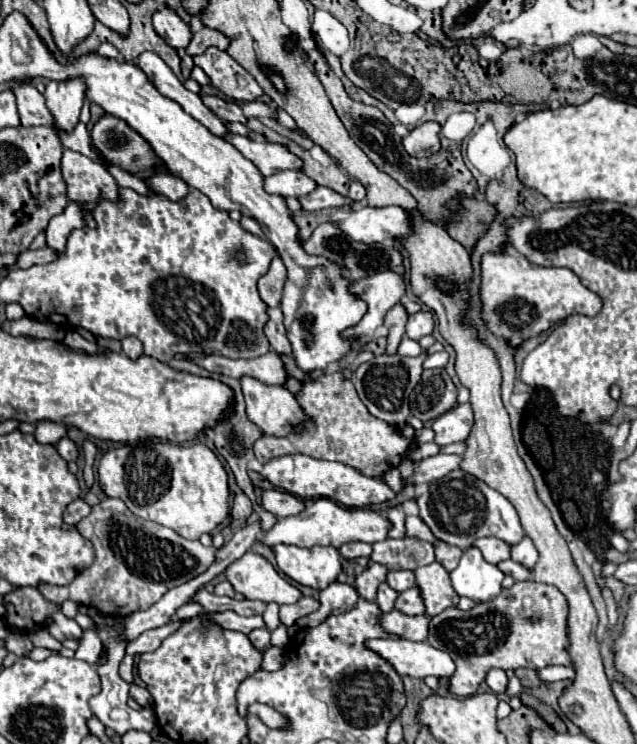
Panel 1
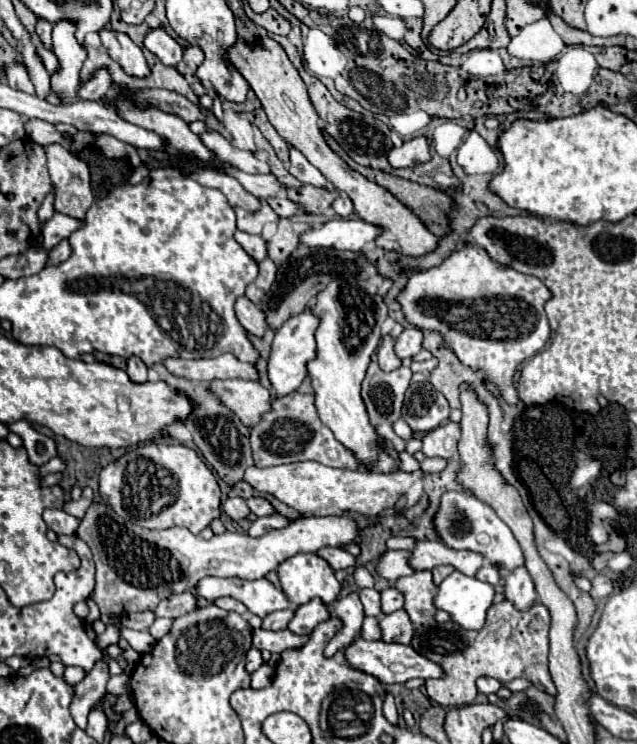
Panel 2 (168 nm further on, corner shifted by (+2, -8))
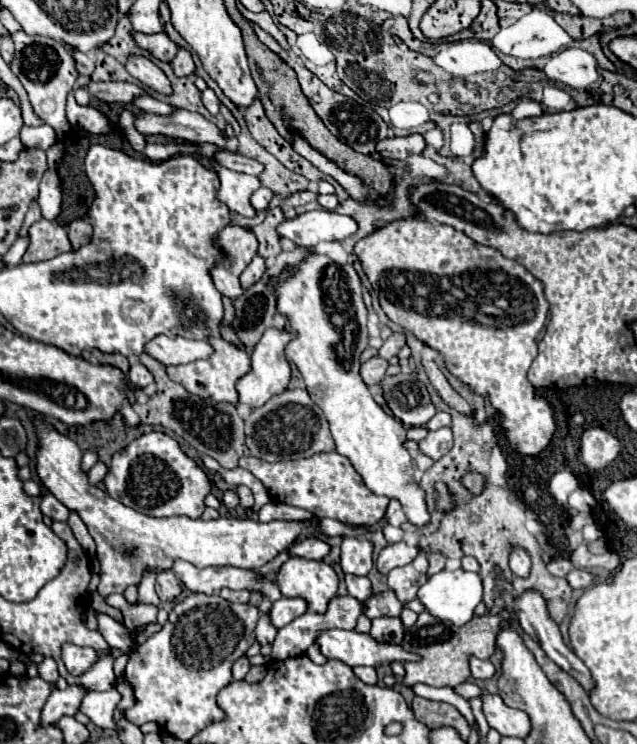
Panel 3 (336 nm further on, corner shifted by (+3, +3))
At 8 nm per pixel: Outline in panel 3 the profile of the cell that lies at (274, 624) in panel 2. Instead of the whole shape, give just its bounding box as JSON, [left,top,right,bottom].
[256,612,276,644]

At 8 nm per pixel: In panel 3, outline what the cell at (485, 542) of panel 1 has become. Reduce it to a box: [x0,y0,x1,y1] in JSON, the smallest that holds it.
[378,542,422,574]

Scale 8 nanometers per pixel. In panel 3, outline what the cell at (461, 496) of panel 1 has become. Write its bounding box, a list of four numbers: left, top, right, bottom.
[510,546,530,576]

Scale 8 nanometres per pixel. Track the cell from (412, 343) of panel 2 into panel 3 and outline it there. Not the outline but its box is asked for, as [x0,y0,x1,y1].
[378,334,406,360]

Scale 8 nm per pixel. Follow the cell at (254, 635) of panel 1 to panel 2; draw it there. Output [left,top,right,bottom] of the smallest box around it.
[245,647,263,673]

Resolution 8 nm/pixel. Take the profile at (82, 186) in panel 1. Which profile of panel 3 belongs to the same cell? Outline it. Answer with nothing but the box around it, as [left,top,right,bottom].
[20,124,56,150]

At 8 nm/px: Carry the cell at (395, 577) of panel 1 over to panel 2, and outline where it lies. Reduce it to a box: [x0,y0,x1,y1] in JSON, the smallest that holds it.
[381,587,403,615]

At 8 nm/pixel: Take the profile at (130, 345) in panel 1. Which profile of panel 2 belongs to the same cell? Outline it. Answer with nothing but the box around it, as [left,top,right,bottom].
[127,357,147,383]

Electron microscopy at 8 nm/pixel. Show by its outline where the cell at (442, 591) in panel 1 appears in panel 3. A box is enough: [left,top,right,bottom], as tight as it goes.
[388,552,428,604]

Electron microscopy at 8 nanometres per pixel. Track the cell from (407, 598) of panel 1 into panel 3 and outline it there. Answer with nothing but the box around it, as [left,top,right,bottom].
[370,616,404,644]

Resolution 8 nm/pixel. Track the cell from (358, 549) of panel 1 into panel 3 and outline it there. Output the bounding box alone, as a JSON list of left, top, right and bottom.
[290,538,330,560]

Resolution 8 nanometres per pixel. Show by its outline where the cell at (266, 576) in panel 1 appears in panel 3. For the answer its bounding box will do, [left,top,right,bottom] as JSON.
[172,560,282,602]

